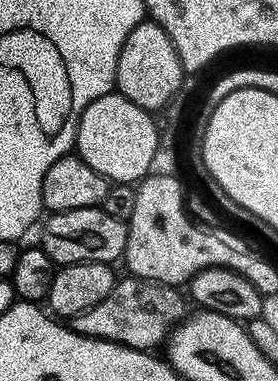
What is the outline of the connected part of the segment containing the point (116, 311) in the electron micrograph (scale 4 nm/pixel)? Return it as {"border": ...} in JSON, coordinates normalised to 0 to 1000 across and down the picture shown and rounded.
{"border":[[[446,724],[414,743],[399,772],[374,790],[353,793],[327,814],[255,832],[252,858],[291,882],[349,892],[403,895],[446,903],[453,913],[511,921],[554,919],[554,911],[594,906],[612,874],[669,837],[676,787],[619,745],[579,745],[558,735]]]}

